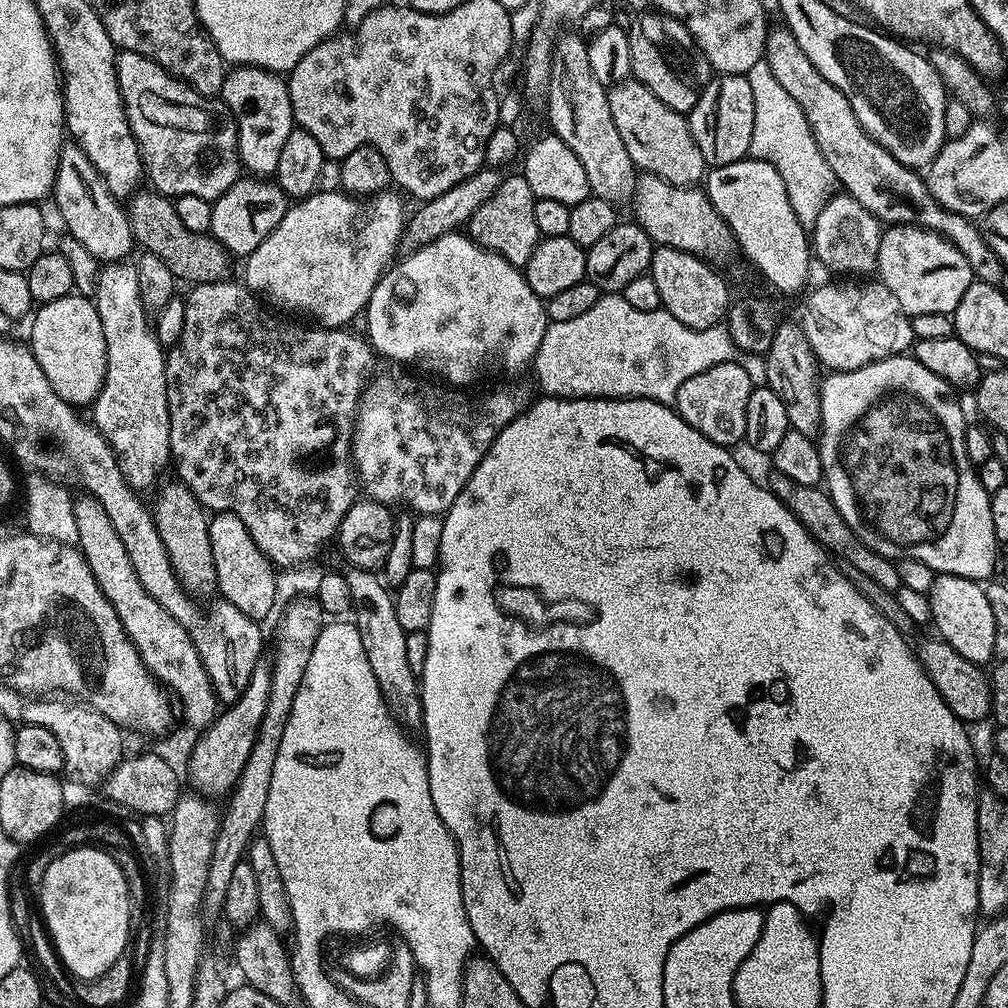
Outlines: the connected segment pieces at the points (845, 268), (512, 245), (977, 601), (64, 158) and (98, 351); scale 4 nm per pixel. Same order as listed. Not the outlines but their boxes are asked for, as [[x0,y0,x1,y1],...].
[[810,195,881,278],[466,174,542,269],[927,574,996,666],[56,142,134,262],[28,294,106,407]]

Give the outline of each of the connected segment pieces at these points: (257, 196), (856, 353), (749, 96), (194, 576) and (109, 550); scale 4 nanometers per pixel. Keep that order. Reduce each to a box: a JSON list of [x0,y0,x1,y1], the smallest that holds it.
[[210,178,290,258],[800,280,915,372],[687,75,754,169],[151,482,218,598],[72,491,218,730]]

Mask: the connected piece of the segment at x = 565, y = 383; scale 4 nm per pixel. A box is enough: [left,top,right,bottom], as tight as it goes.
[534,294,738,405]

